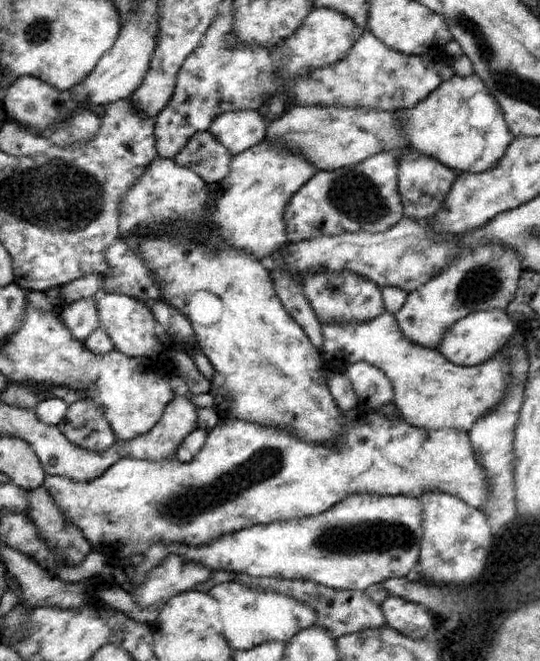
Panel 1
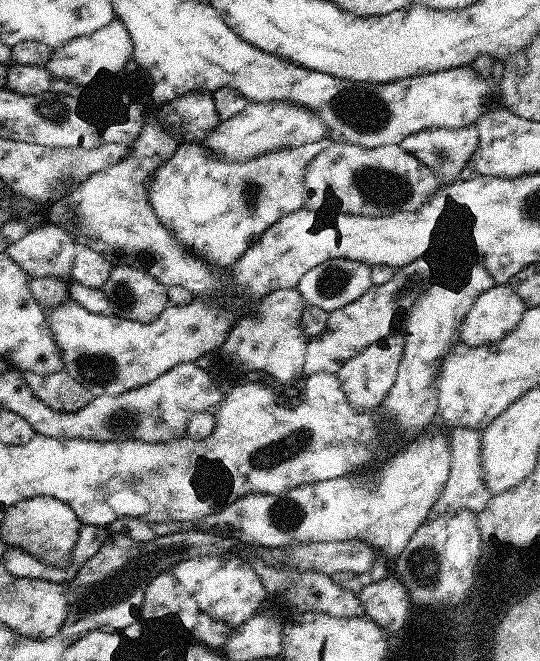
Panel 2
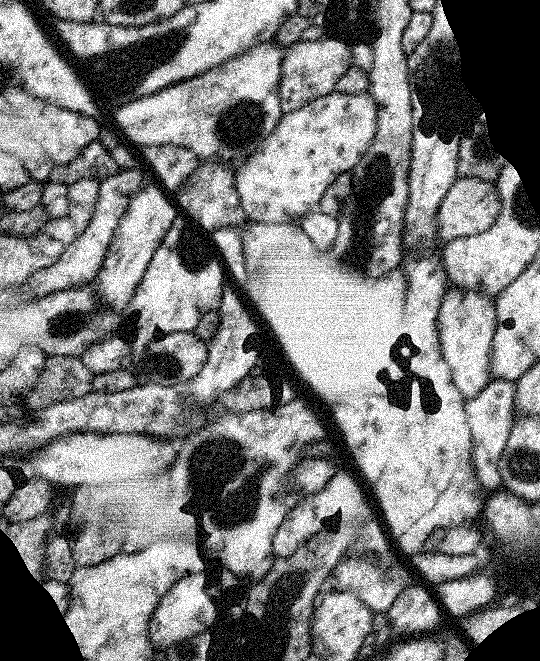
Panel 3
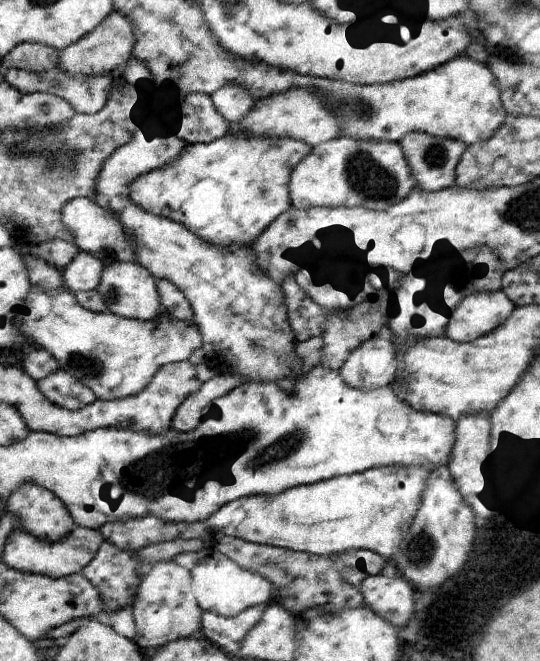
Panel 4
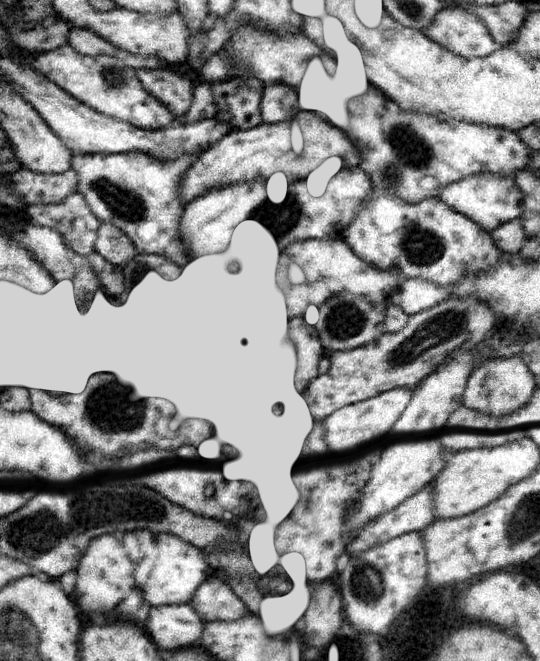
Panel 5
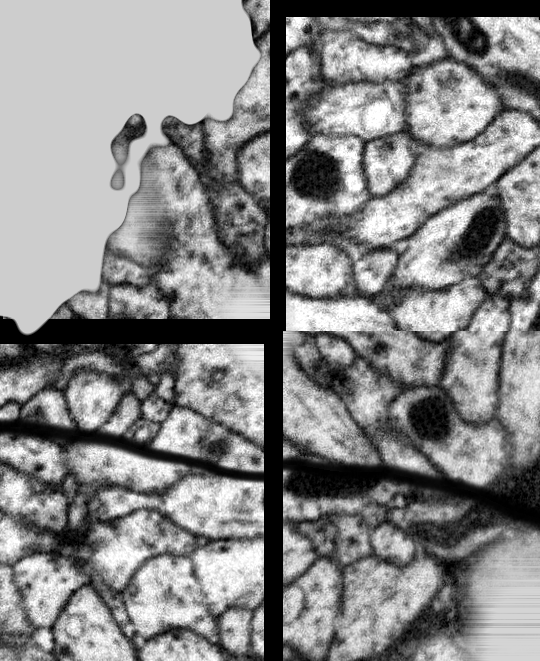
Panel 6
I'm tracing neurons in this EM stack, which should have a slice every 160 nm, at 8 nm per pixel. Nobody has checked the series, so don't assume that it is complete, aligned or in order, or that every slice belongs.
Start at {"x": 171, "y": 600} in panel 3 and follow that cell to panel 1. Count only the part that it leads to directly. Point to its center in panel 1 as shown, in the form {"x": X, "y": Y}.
{"x": 54, "y": 527}

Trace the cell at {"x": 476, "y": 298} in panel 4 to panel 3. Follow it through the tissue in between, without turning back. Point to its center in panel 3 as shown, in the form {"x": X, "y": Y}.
{"x": 473, "y": 206}

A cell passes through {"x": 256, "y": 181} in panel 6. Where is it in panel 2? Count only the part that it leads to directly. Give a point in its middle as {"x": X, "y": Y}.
{"x": 381, "y": 182}

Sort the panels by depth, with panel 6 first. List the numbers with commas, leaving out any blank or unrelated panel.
6, 1, 4, 2, 5, 3

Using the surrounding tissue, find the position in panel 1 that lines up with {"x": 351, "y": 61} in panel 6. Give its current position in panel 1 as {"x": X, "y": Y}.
{"x": 378, "y": 83}

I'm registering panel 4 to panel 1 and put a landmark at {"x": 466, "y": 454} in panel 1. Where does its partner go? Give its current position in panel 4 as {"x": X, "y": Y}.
{"x": 450, "y": 430}

